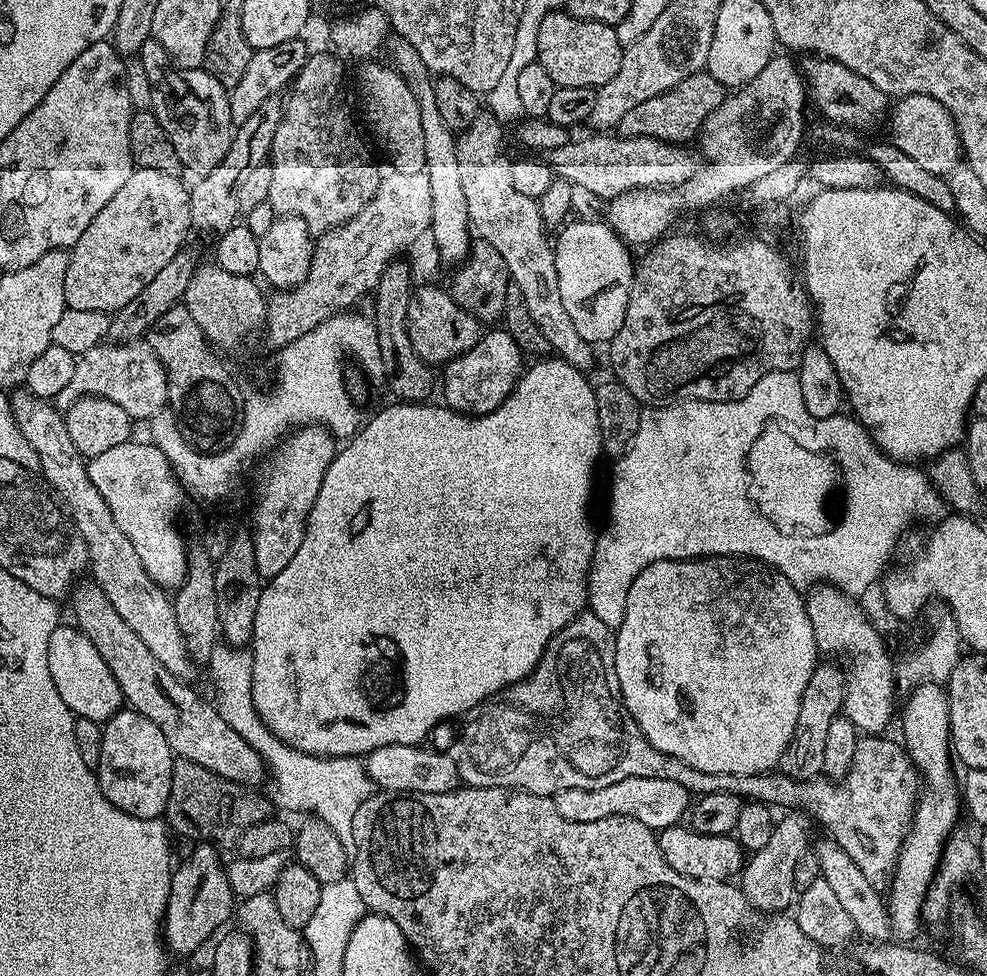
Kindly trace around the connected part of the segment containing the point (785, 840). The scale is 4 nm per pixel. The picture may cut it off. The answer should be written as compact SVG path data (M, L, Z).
M792 810L781 816L772 827L765 846L747 857L738 878L738 887L749 905L757 911L762 910L764 914L778 914L791 907L796 896L794 867L800 857L807 855L812 842L812 820L807 813Z

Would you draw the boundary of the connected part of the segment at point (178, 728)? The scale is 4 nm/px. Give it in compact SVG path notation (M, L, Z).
M91 578L81 579L70 593L71 600L71 619L75 627L84 632L90 642L94 642L94 650L98 650L98 654L102 654L102 662L110 666L110 674L114 674L114 680L118 682L124 704L131 711L150 718L150 722L162 730L173 757L198 762L198 766L206 766L206 770L247 788L259 789L263 780L265 783L264 763L258 750L250 746L247 736L234 731L226 718L222 718L219 708L209 701L208 705L188 682L170 674L170 670L166 670L166 666L154 658L146 642L142 642L142 638L138 638L138 634L134 634L134 630L122 622L102 586L98 586Z

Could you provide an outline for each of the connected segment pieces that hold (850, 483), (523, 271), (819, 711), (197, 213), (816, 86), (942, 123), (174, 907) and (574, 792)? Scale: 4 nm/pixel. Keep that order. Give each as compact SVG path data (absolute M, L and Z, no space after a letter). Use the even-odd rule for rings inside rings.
M771 372L762 378L758 378L758 382L754 382L754 386L750 386L750 390L745 396L740 397L739 400L727 400L726 402L710 402L709 400L683 400L681 404L667 404L666 406L658 406L657 408L648 406L640 413L640 421L638 422L638 434L634 434L634 442L630 442L630 446L626 450L624 456L619 457L615 461L616 464L612 468L612 497L608 500L608 521L604 524L604 529L599 529L596 537L596 545L594 546L594 554L592 555L592 565L588 571L588 603L586 605L587 611L595 614L601 622L606 622L606 626L613 630L620 627L622 622L622 614L626 606L626 594L630 590L630 586L634 582L634 578L638 578L638 574L642 574L642 570L646 570L646 566L650 566L659 560L698 560L705 556L734 556L737 558L747 558L752 562L759 562L767 567L776 569L781 572L786 578L790 578L790 582L795 584L801 590L811 589L813 586L831 586L834 588L841 588L848 596L853 598L863 597L863 592L868 592L872 588L872 583L879 581L885 575L886 569L889 567L888 555L896 548L896 539L911 526L915 520L932 520L936 522L945 515L946 505L944 499L936 493L936 488L932 485L932 481L928 478L927 471L918 469L908 462L901 462L899 460L892 460L886 456L882 449L877 447L872 441L872 436L868 429L863 428L855 415L837 414L830 418L814 418L810 414L810 410L806 410L806 402L802 402L802 386L800 385L800 378L796 372Z
M484 110L474 118L470 127L456 136L458 162L455 166L459 169L461 179L458 192L466 202L468 223L479 239L490 242L490 246L502 254L512 283L522 290L531 317L538 329L542 330L551 351L570 366L588 370L592 364L593 345L588 344L582 334L578 334L570 318L570 310L566 310L562 302L556 249L550 239L549 229L544 226L539 203L520 194L512 183L513 161L504 153L504 128L501 121Z
M817 663L814 674L810 674L810 682L806 682L806 690L802 690L802 706L798 706L798 726L782 761L784 775L795 780L814 780L823 773L826 733L830 730L830 722L841 715L845 683L846 672L843 667L835 668L832 664Z
M279 95L266 98L262 106L258 106L258 110L254 110L254 114L250 114L250 118L246 118L246 122L242 122L235 129L232 144L224 152L222 162L218 162L218 166L214 166L214 170L210 170L208 176L200 176L196 185L191 185L190 214L193 229L201 228L204 232L219 234L237 223L240 212L238 194L242 190L244 179L252 173L254 166L269 159L274 142L274 130L278 130L278 122L283 113L284 105Z
M808 54L803 60L802 75L811 103L816 103L817 110L828 119L825 121L860 134L874 131L883 120L885 123L890 97L888 93L878 90L870 78L862 78L862 74L854 74L850 66L842 66L842 62L827 60L824 56Z
M922 94L901 96L895 104L890 112L890 124L892 120L890 143L898 146L902 154L914 158L914 162L919 162L925 170L930 170L930 174L947 177L962 163L960 135L950 110L946 110L942 102ZM895 104L896 109L894 109Z
M200 842L193 848L196 849L181 864L179 861L173 867L170 898L166 902L162 925L162 939L167 951L177 952L180 956L188 956L191 952L198 951L208 939L211 941L225 927L223 924L231 916L232 919L234 916L232 887L228 881L225 861L220 861L220 856L216 853L219 852L217 845Z
M622 778L611 786L594 790L571 788L562 790L552 797L554 806L562 818L569 822L598 822L611 816L625 816L642 822L642 826L653 830L670 828L681 823L680 820L690 808L690 793L686 786L670 782L670 778Z

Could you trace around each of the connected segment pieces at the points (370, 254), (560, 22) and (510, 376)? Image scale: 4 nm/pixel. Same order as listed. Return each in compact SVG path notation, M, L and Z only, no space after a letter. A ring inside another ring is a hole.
M395 170L385 173L378 190L354 218L331 228L315 241L314 270L328 270L328 280L350 280L350 286L371 286L375 289L386 266L397 259L432 226L434 206L433 179L424 172L402 174Z
M566 10L551 12L542 18L538 26L536 59L542 70L554 78L558 88L586 86L600 89L618 73L622 63L625 45L620 44L620 36L616 32L619 31L611 24L574 18Z
M488 330L481 335L480 341L464 356L459 356L457 360L451 360L443 365L444 372L444 400L447 407L455 412L462 412L465 416L481 416L490 414L514 390L514 386L522 373L525 371L525 353L520 351L515 344L514 338L508 331Z

